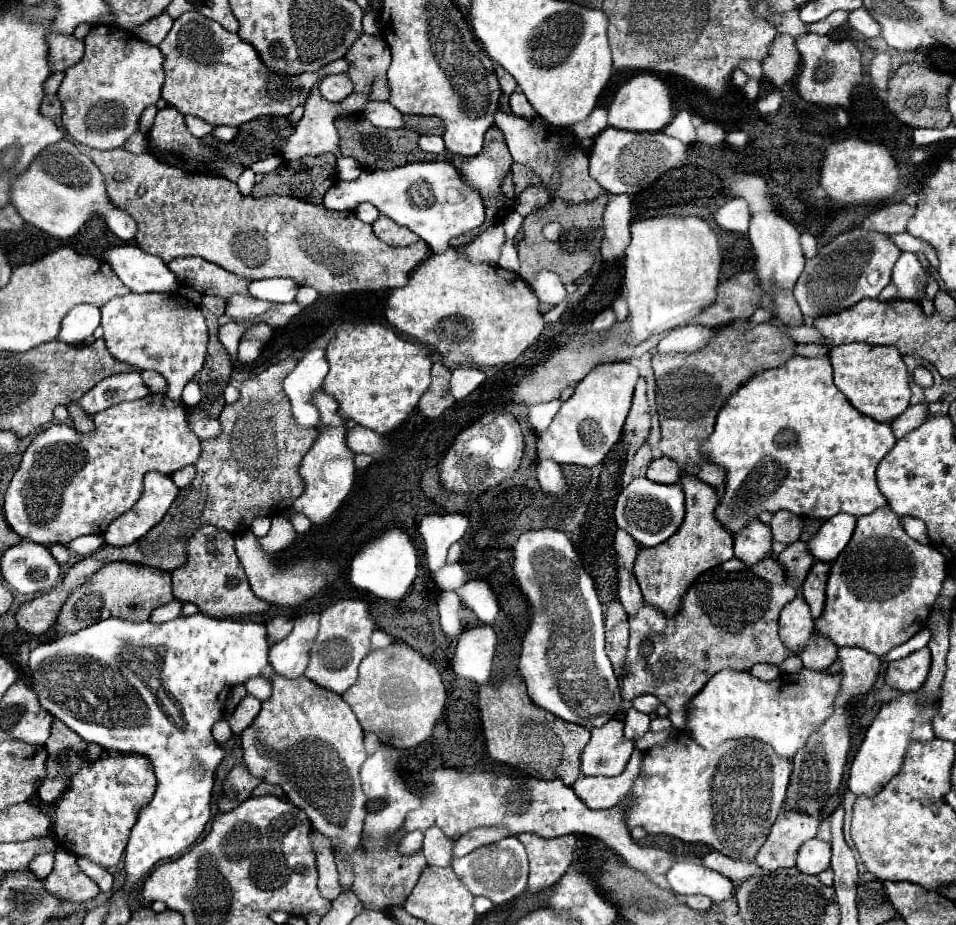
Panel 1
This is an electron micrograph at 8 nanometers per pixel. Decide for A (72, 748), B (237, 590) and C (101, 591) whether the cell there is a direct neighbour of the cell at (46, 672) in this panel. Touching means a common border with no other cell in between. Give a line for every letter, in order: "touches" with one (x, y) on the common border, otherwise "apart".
A: touches (79, 735)
B: touches (214, 616)
C: touches (100, 620)

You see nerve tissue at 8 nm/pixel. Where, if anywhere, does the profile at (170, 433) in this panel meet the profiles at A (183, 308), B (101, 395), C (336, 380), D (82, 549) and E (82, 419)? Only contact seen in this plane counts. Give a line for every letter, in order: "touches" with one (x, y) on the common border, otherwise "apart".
A: touches (172, 398)
B: touches (121, 402)
C: apart
D: touches (83, 535)
E: touches (86, 432)

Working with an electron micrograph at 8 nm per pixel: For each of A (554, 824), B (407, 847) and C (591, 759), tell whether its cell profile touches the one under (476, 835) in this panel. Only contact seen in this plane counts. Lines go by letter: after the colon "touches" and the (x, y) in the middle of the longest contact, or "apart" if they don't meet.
A: touches (465, 833)
B: apart
C: apart

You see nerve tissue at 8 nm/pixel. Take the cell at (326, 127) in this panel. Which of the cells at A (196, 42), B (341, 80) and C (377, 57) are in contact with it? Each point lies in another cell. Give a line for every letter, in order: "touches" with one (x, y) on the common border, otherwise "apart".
A: touches (309, 94)
B: touches (330, 100)
C: touches (361, 94)

